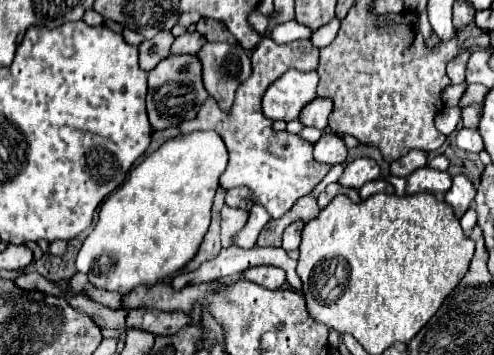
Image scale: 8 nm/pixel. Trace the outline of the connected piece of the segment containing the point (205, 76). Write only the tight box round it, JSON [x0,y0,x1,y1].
[198,42,250,112]

